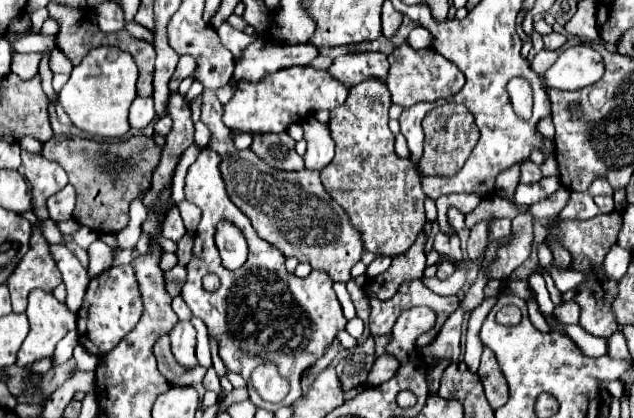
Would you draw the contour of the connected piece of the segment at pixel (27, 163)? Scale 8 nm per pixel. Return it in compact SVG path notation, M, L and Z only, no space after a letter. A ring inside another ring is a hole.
M21 153L23 163L19 173L29 181L31 195L33 195L33 213L39 220L49 219L47 199L67 185L67 173L61 169L59 163L47 161L39 153Z

